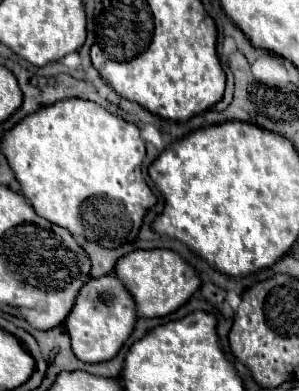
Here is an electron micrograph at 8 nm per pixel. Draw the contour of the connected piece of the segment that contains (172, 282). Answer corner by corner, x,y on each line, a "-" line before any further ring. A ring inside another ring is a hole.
172,249
132,251
120,259
120,265
116,265
114,273
134,293
140,317
164,317
164,315
174,313
192,297
192,293
198,291
202,283
196,269
190,267
190,263
186,263

